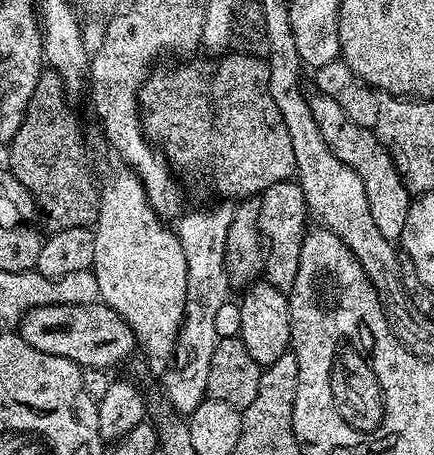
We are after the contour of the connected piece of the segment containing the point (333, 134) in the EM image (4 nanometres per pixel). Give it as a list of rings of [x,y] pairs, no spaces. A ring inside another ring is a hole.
[[[314,91],[309,94],[308,100],[312,119],[316,119],[316,127],[320,127],[320,135],[324,135],[324,143],[328,143],[332,155],[336,155],[340,163],[352,167],[360,175],[360,183],[364,183],[364,191],[368,195],[372,219],[376,222],[380,235],[392,243],[401,242],[412,194],[407,191],[388,151],[373,129],[361,129],[356,122],[348,119],[348,115],[344,115],[344,111],[333,99],[328,99],[328,95]]]

